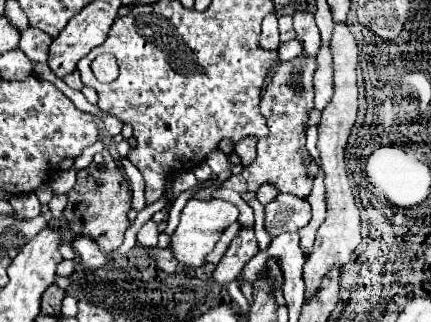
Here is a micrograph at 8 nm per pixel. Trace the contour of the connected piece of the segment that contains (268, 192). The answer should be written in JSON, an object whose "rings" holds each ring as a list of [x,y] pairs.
{"rings":[[[263,184],[259,190],[257,190],[257,198],[259,198],[259,202],[265,206],[267,202],[271,202],[271,200],[275,200],[277,198],[277,188],[273,188],[273,184]]]}

